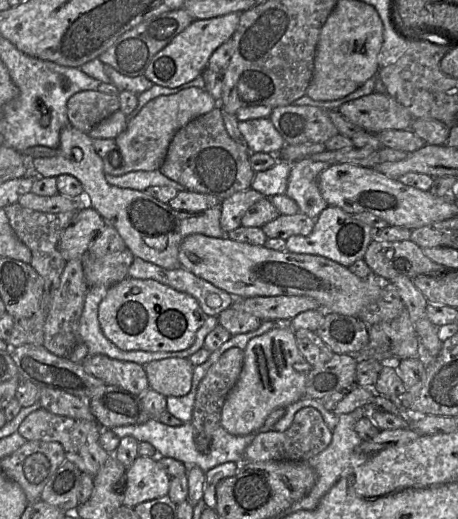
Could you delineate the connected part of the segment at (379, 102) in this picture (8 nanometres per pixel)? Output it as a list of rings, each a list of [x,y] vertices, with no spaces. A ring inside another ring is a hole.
[[[373,92],[345,102],[337,111],[365,132],[374,134],[391,129],[410,129],[414,120],[410,112],[386,92]]]

